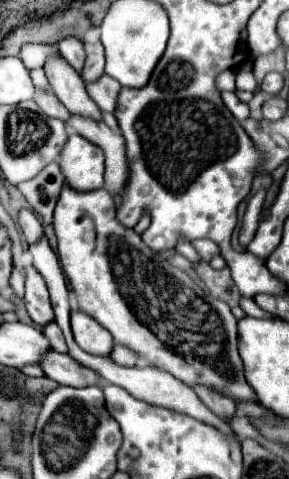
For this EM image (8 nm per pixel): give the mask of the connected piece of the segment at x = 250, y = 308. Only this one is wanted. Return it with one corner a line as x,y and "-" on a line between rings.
243,297
241,299
241,309
247,313
247,315
251,315
251,317
257,317
257,319
269,319
269,317
273,317
271,313
265,313
253,299
249,299
249,297

